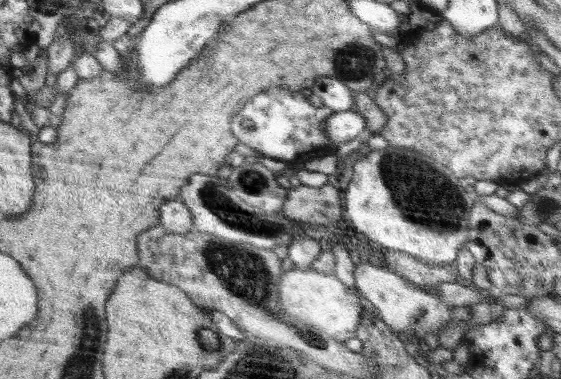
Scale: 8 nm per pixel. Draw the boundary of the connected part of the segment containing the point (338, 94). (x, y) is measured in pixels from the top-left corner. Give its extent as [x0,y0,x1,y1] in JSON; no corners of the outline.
[308,76,353,112]

